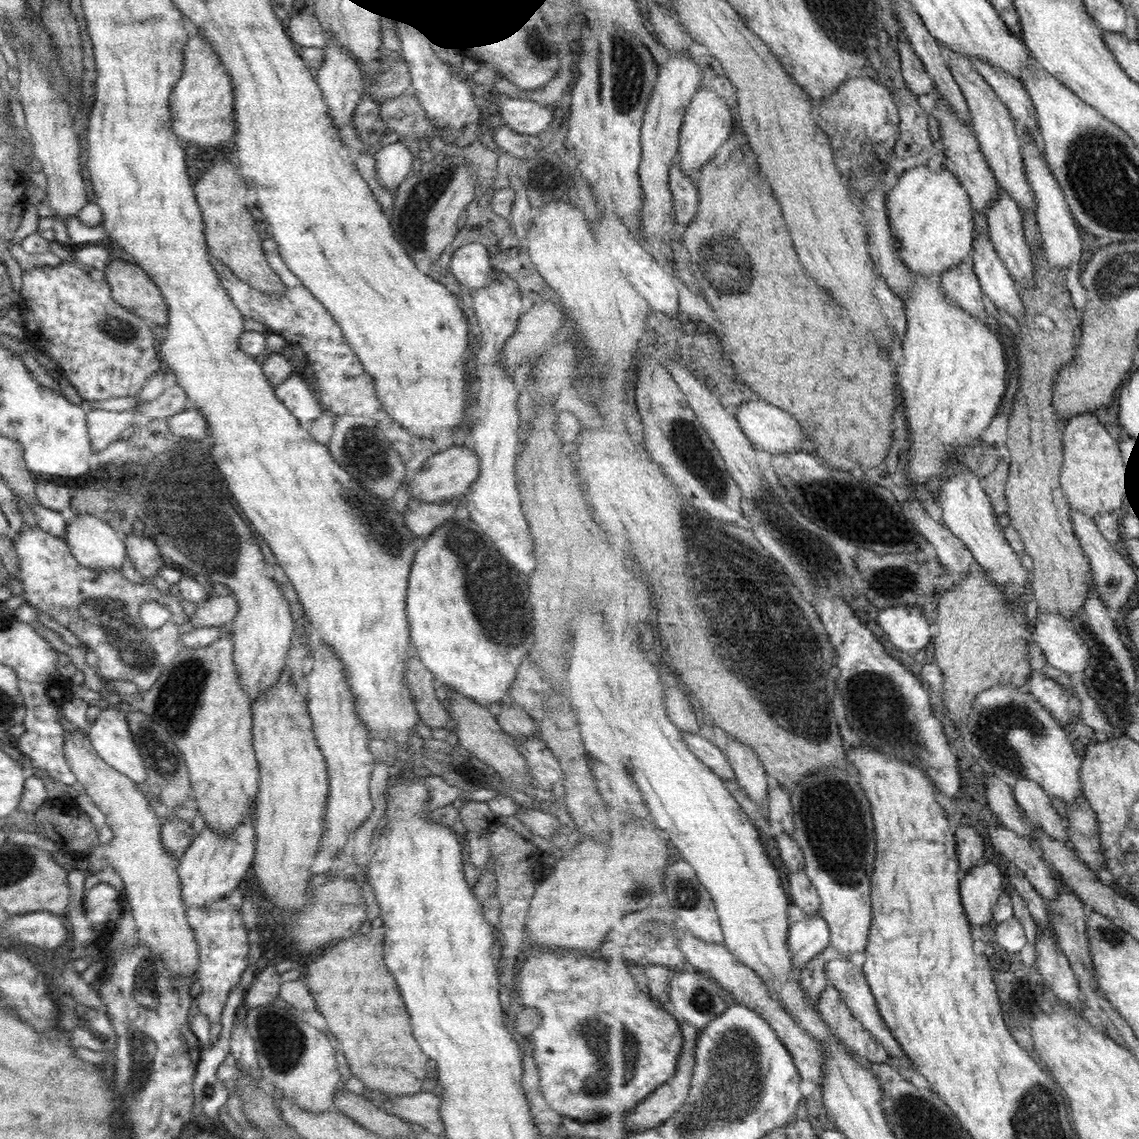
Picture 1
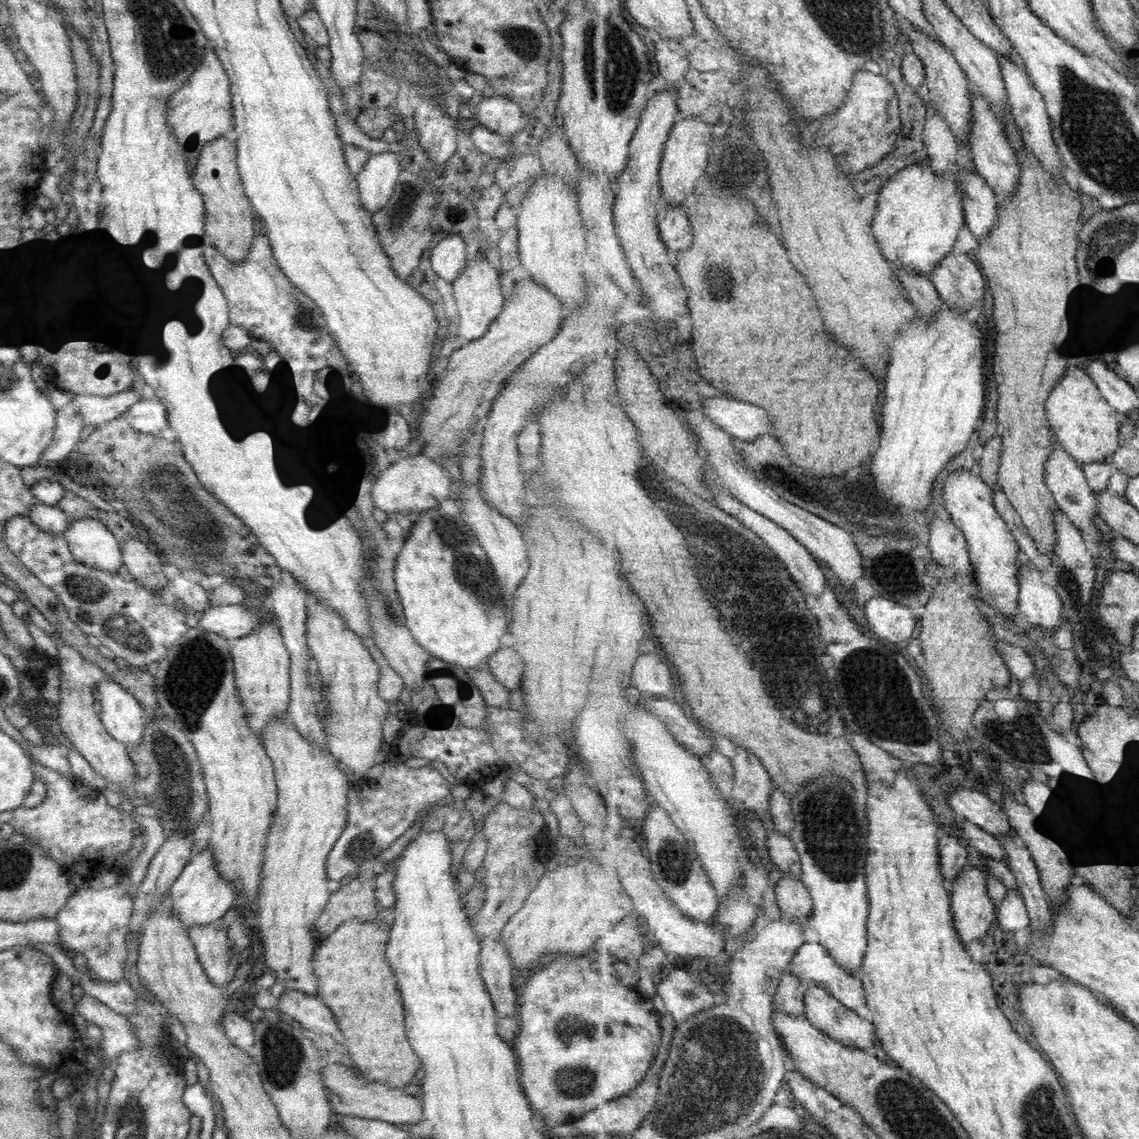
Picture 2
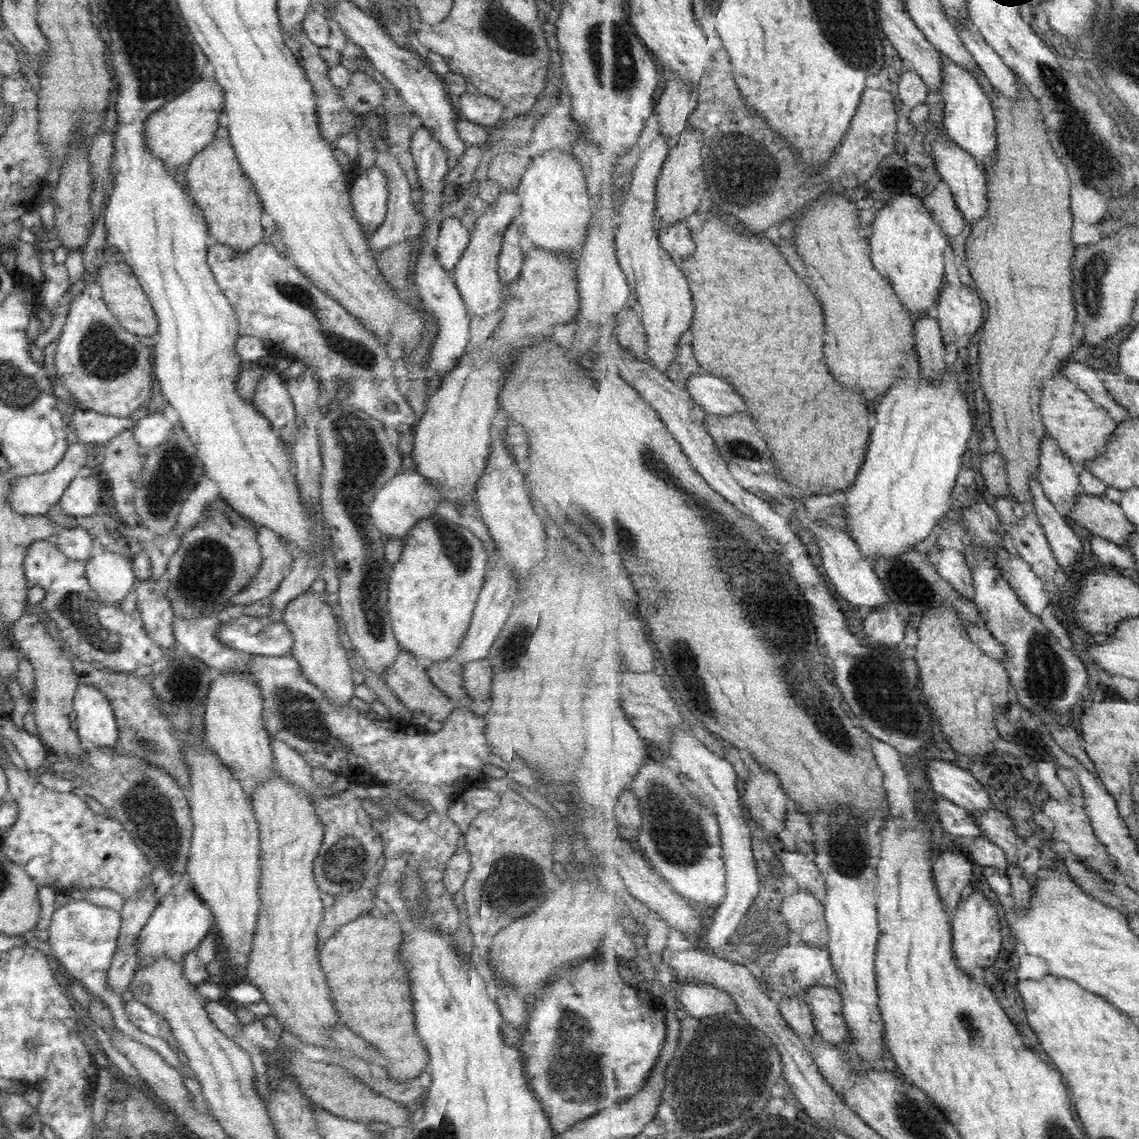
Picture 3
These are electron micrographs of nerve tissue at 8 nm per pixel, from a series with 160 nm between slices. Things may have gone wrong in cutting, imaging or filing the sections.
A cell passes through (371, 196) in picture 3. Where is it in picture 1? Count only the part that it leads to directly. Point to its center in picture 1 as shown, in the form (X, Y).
(393, 161)

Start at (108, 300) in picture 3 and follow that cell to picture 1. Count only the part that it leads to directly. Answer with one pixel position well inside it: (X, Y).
(129, 287)

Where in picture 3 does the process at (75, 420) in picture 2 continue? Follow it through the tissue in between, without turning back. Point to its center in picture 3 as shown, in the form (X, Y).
(36, 495)

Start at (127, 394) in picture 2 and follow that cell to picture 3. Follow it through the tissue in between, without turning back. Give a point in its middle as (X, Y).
(90, 427)

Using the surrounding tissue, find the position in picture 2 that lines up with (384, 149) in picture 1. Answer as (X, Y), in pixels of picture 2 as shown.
(376, 150)

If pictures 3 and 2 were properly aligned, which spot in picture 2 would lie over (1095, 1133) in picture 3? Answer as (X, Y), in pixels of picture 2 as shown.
(1083, 1130)

